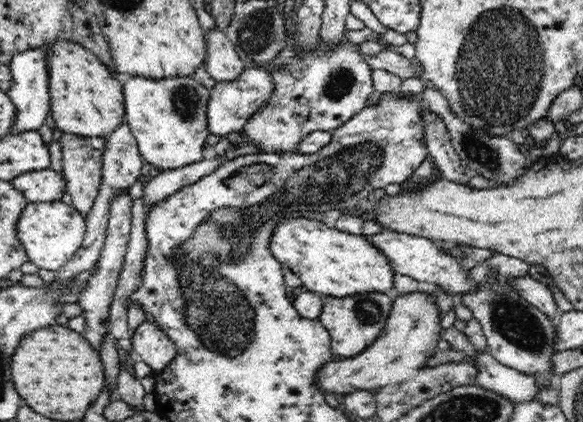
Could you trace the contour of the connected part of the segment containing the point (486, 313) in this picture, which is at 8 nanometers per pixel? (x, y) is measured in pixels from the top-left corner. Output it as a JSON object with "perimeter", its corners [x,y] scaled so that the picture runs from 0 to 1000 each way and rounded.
{"perimeter":[[[851,597],[847,609],[823,618],[804,642],[804,652],[825,678],[825,687],[816,697],[804,697],[796,706],[786,706],[792,723],[803,727],[811,742],[811,754],[827,773],[834,808],[834,832],[851,851],[861,867],[877,877],[889,879],[890,886],[902,889],[904,896],[916,896],[918,908],[925,912],[925,922],[931,922],[943,910],[952,912],[957,893],[952,884],[952,865],[949,865],[947,846],[957,836],[949,825],[954,815],[954,770],[947,756],[937,751],[935,739],[926,739],[914,727],[906,713],[901,713],[882,685],[871,666],[885,661],[885,656],[907,654],[909,628],[902,621],[873,609]]]}

